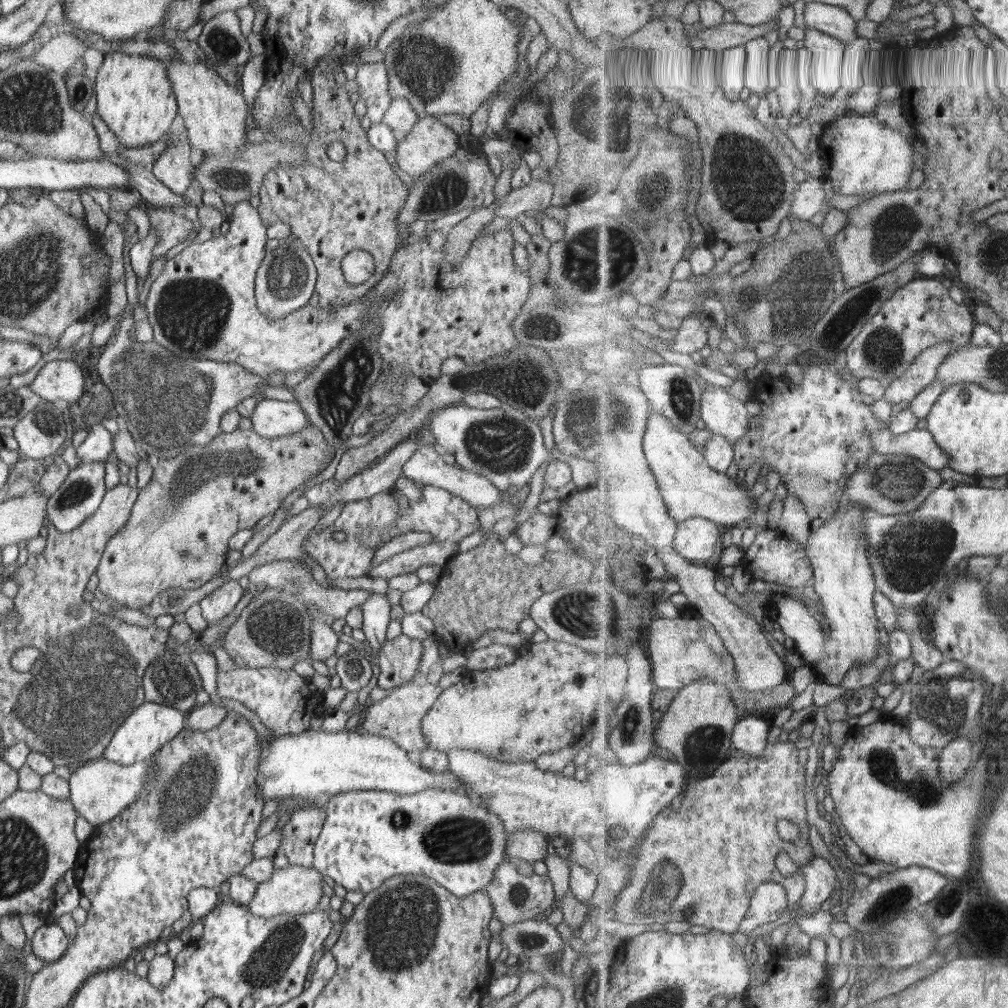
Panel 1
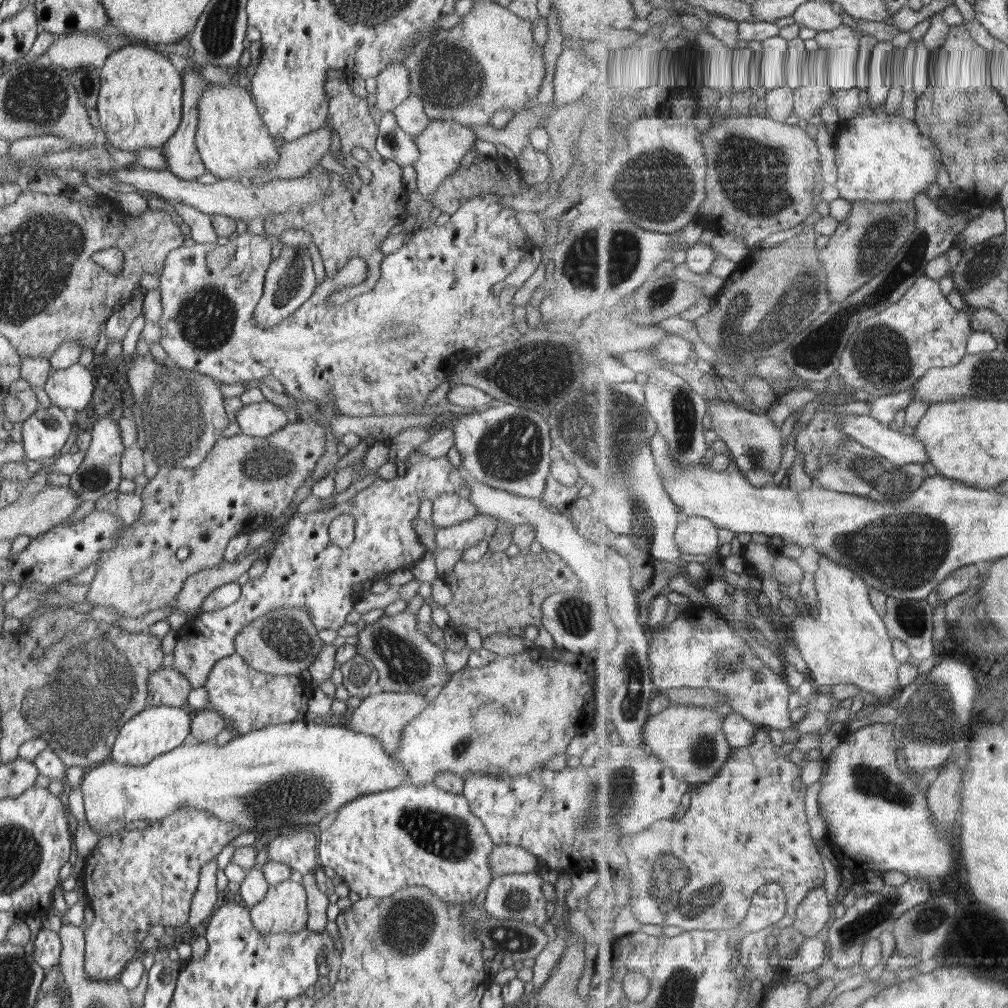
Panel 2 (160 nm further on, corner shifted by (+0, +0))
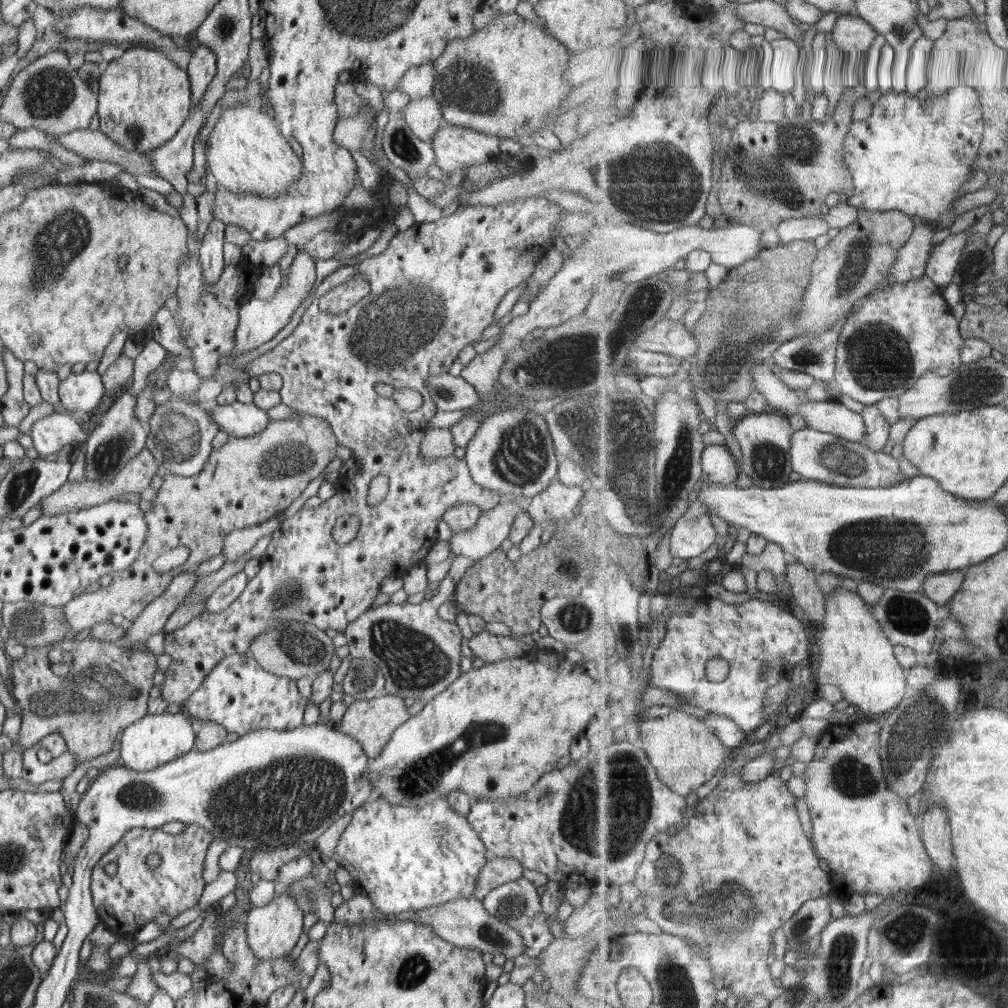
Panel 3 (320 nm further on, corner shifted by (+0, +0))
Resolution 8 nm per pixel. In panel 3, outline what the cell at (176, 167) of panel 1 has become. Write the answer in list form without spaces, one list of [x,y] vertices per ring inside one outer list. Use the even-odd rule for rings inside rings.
[[[198,45],[190,58],[187,73],[191,84],[191,102],[199,103],[216,73],[215,52],[207,46]]]

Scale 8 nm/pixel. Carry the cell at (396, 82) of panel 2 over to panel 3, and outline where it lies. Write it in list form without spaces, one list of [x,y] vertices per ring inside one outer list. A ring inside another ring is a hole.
[[[426,63],[416,68],[411,68],[402,77],[396,90],[406,93],[412,99],[420,99],[425,96],[433,96],[437,72],[432,63]]]

